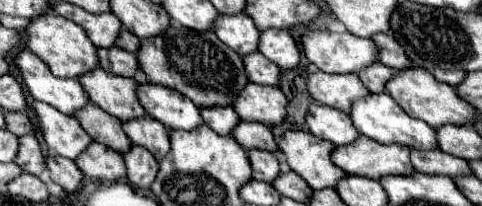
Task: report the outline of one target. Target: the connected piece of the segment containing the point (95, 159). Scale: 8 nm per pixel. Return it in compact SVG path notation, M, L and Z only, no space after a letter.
M97 141L87 147L87 151L75 161L87 179L115 183L127 177L127 167L121 153L115 153L109 147L99 145Z

